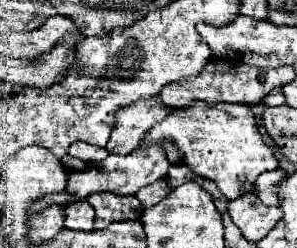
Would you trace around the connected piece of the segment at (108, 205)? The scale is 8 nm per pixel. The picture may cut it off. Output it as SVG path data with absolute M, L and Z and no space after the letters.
M94 193L88 197L96 209L94 229L102 229L114 221L134 221L142 217L144 207L136 197L120 197L114 193Z

